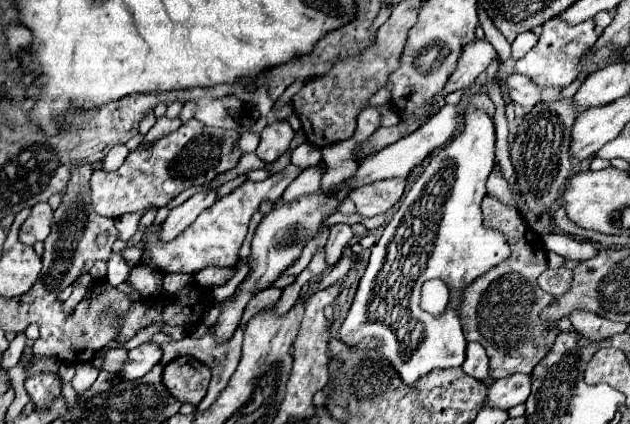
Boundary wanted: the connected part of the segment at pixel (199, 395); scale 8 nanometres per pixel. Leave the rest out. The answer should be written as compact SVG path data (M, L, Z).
M189 355L173 359L163 371L163 383L167 389L171 389L171 393L175 393L181 403L189 401L193 405L205 397L211 377L213 369Z

